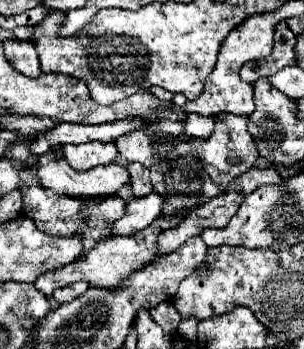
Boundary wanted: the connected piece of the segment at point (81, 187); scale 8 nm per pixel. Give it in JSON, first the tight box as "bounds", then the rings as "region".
{"bounds":[37,152,129,196],"region":[[[51,152],[39,156],[37,176],[45,188],[65,196],[105,196],[129,186],[129,172],[119,164],[77,172],[65,160],[55,160]]]}

